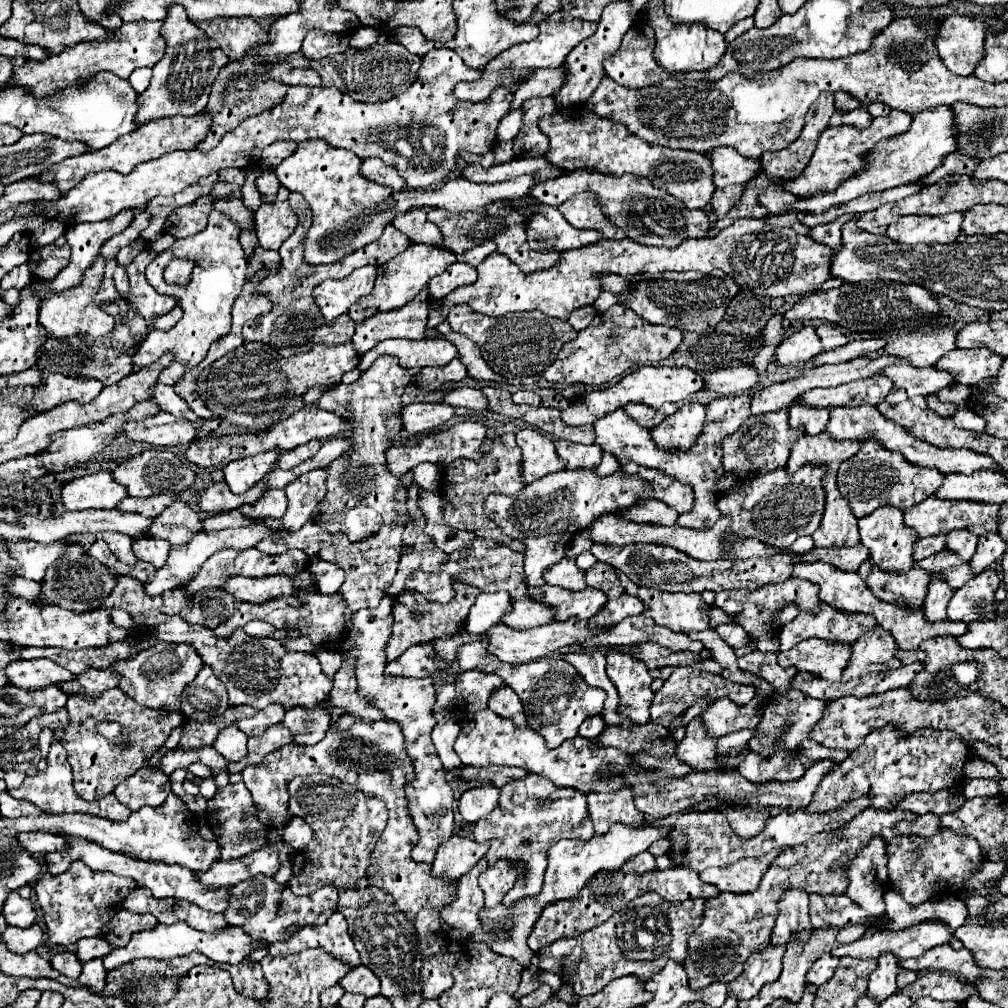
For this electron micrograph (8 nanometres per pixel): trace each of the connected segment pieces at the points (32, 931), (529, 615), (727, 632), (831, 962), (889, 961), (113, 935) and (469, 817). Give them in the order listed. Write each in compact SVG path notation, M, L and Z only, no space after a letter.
M33 924L31 928L17 928L17 926L7 926L7 930L1 934L5 940L9 952L15 954L25 954L31 950L37 950L43 944L43 930Z
M511 592L511 606L513 606L511 614L505 614L501 618L501 622L507 624L509 628L527 630L527 628L535 628L535 626L553 622L553 610L545 608L545 604L533 602L529 596L525 596L525 600L523 600L523 594L517 596L515 592Z
M719 624L715 630L717 630L719 638L725 640L733 648L743 648L749 644L749 636L739 624Z
M823 954L823 956L813 964L813 968L809 970L809 974L807 974L807 984L813 984L813 986L819 988L821 984L829 982L837 964L839 964L839 958L833 958L831 954Z
M885 954L879 958L879 966L873 972L873 976L869 978L869 990L867 994L875 1000L875 1002L883 1002L889 996L893 996L897 992L897 984L895 984L895 976L899 972L897 966L897 958L893 954Z
M119 910L103 928L101 928L101 938L111 944L111 948L121 948L131 940L131 934L149 930L157 926L155 916L145 916L145 914L133 914L127 910Z
M483 784L463 792L459 800L459 812L465 822L475 824L479 818L489 814L499 802L499 788L495 784Z

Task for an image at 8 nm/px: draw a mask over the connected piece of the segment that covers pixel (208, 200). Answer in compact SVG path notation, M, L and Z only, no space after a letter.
M205 196L205 200L199 200L191 206L181 206L165 220L165 232L173 238L187 238L199 234L201 230L205 230L211 210L213 196Z

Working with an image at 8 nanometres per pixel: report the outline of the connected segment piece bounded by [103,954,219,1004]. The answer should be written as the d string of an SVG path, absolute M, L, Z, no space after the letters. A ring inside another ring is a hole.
M189 954L189 956L173 958L173 960L135 960L133 964L125 964L121 968L115 968L113 972L107 972L107 986L105 986L103 994L123 1000L121 992L127 986L129 992L133 992L133 996L137 996L137 1000L149 1000L149 1004L161 1004L161 1000L169 1000L169 996L173 996L173 992L177 992L177 980L181 980L181 976L185 976L185 970L189 970L197 964L219 966L217 962L209 960L203 954Z

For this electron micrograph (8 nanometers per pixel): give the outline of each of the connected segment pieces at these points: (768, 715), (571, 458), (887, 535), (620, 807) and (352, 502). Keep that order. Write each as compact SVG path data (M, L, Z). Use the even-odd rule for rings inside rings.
M789 690L785 694L773 696L773 700L765 706L763 718L757 726L757 732L753 740L749 740L749 750L759 754L759 756L771 756L773 754L773 744L779 744L783 750L797 750L799 744L809 738L809 732L817 720L821 720L821 712L825 710L823 700L813 700L811 696L805 696L801 690ZM787 726L787 730L785 730Z
M553 440L553 444L567 470L593 470L601 460L601 448L597 448L597 444L583 446L569 440Z
M879 508L877 512L863 516L859 520L859 534L861 534L861 544L871 550L869 564L865 564L865 568L861 568L861 572L859 572L859 576L863 580L867 580L873 566L877 566L883 572L909 572L909 568L913 564L911 550L919 538L913 536L913 532L909 532L909 528L905 528L905 524L893 524L893 508Z
M621 788L615 794L589 794L589 814L595 826L595 834L607 834L611 824L625 826L641 826L643 816L637 812L633 804L633 792L629 788Z
M379 356L357 382L332 387L313 404L353 424L361 424L361 440L353 440L353 454L339 456L329 464L327 496L313 512L313 522L327 532L343 532L351 542L355 542L375 536L383 524L405 526L413 522L407 514L407 486L403 486L401 480L389 472L385 460L389 444L401 430L401 424L397 424L397 412L401 410L401 396L409 382L411 372L401 368L397 358Z

